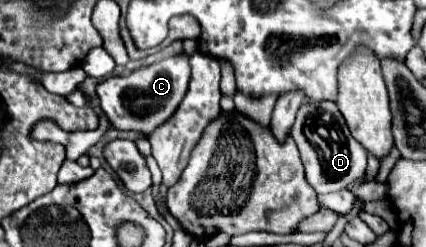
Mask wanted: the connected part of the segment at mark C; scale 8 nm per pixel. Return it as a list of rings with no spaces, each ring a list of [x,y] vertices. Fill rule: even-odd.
[[[180,53],[166,57],[158,63],[152,63],[148,67],[140,67],[132,71],[128,77],[108,77],[102,83],[98,83],[96,95],[101,110],[116,129],[130,129],[148,135],[150,131],[154,131],[154,127],[164,123],[176,111],[176,107],[180,105],[188,91],[188,81],[190,81],[190,55]],[[126,78],[129,79],[129,83],[128,80],[126,83]],[[126,88],[130,88],[130,101],[122,103]]]

